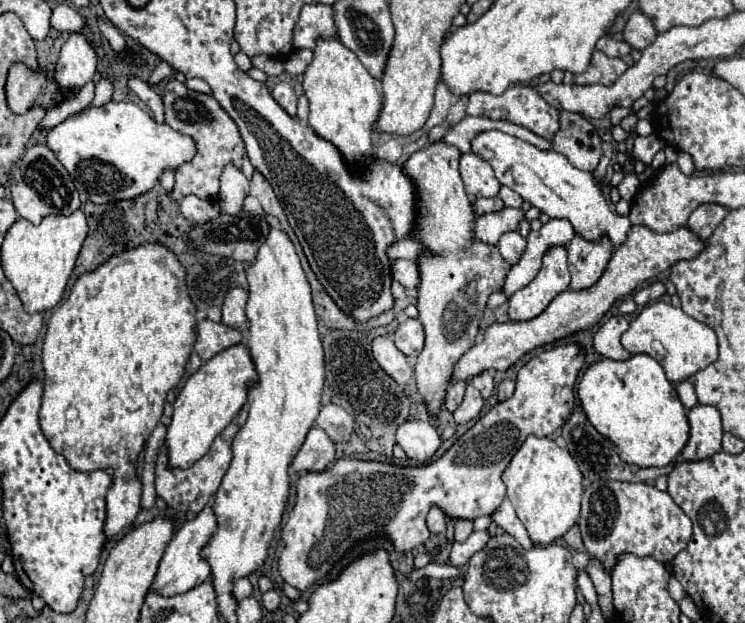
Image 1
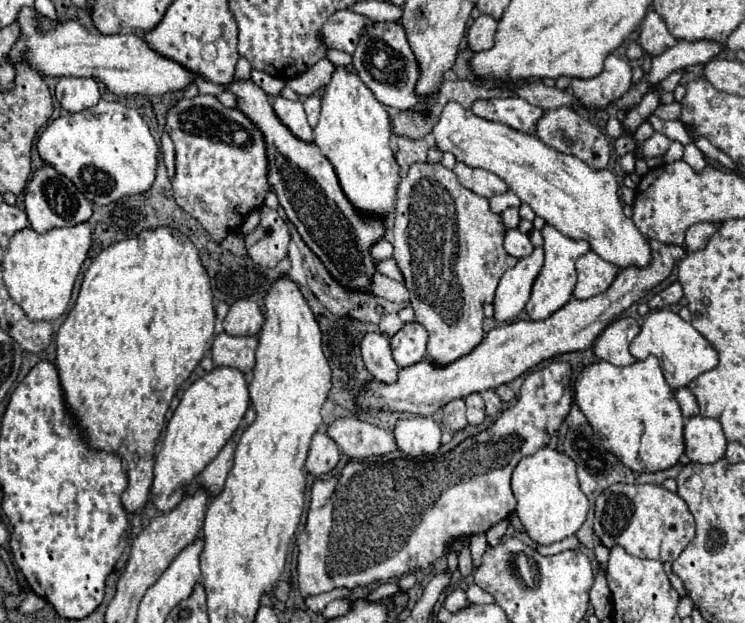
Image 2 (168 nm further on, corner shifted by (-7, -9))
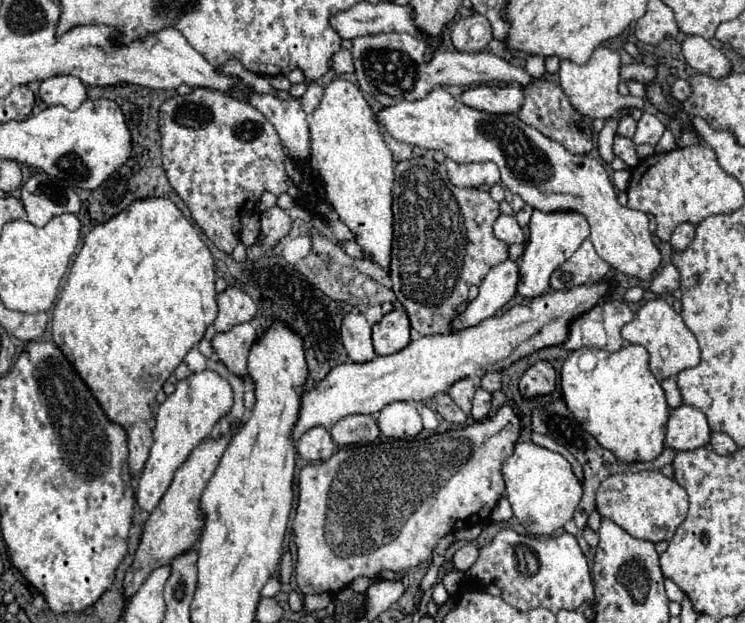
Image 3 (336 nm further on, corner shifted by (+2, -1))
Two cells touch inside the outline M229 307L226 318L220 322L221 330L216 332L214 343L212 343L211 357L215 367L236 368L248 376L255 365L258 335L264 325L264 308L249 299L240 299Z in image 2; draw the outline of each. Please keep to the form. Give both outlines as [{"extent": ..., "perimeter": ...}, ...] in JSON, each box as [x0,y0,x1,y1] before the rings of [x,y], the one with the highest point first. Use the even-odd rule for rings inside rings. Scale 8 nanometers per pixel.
[{"extent":[221,299,264,336],"perimeter":[[[240,299],[229,305],[230,309],[221,330],[232,336],[258,336],[264,325],[264,308],[249,299]]]},{"extent":[211,330,258,376],"perimeter":[[[220,330],[216,332],[212,343],[211,357],[215,367],[236,368],[246,376],[255,365],[255,353],[258,336],[232,336]]]}]

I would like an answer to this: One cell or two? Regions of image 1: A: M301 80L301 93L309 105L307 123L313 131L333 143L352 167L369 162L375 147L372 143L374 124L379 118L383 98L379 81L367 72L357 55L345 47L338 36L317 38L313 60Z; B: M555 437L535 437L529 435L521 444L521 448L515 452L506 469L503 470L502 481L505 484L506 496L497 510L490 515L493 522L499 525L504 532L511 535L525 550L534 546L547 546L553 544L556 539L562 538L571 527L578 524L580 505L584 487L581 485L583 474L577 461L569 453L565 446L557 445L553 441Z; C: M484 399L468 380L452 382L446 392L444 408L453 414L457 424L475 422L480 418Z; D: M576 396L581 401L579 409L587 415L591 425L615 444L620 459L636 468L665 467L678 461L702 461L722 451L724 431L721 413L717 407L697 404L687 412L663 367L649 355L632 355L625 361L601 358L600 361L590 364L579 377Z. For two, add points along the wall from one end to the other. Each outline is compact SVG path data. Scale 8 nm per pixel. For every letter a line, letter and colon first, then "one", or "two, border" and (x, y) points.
A: one
B: two, border (505, 498), (512, 504), (514, 513), (534, 545)
C: two, border (469, 381), (466, 384), (461, 402), (453, 413)
D: two, border (687, 412), (685, 416), (688, 419), (689, 435), (679, 455), (679, 460)

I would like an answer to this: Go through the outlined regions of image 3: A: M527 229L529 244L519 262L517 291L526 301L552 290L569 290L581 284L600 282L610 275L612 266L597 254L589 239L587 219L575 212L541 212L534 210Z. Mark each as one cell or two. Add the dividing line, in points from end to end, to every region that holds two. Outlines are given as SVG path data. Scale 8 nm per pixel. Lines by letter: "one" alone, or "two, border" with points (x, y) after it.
A: two, border (588, 239), (550, 276), (549, 283), (551, 288)

